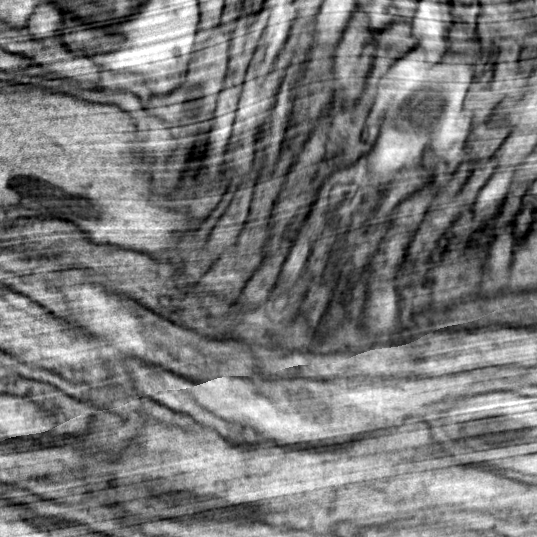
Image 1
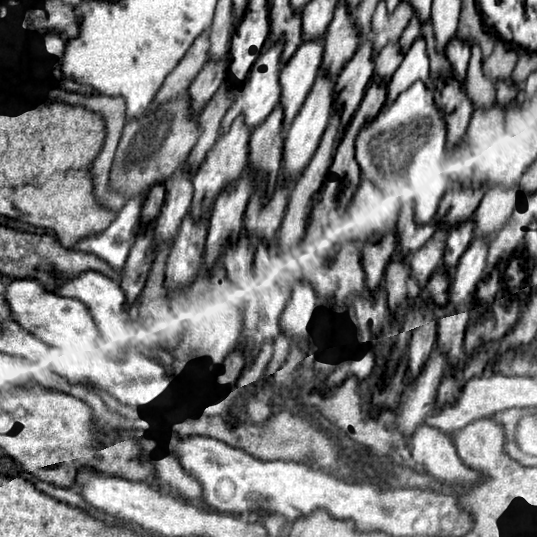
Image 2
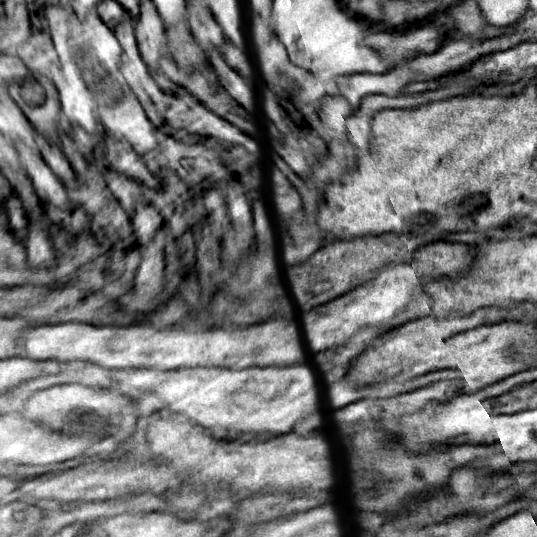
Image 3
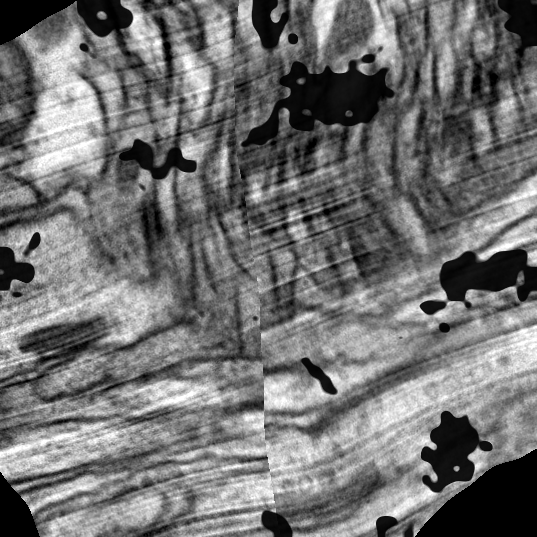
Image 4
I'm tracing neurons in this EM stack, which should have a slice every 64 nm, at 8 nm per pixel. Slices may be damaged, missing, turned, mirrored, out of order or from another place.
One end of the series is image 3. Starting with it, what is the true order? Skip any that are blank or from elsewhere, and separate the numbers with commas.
3, 1, 4, 2

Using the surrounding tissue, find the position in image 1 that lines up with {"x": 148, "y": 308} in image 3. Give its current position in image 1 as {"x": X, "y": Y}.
{"x": 377, "y": 328}

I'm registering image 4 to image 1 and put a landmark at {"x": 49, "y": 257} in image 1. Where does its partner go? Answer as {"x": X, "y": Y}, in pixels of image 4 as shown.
{"x": 100, "y": 381}

